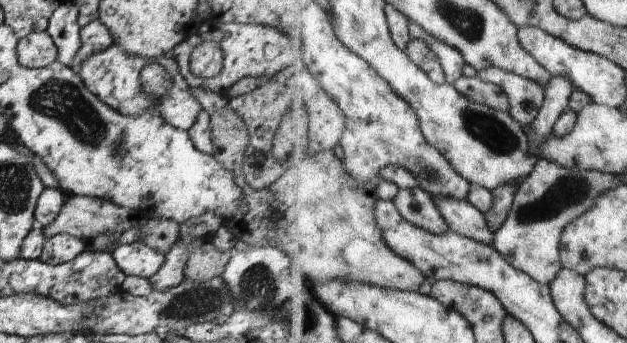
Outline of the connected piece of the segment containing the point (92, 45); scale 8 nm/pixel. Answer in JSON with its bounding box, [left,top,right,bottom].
[70,19,113,73]

